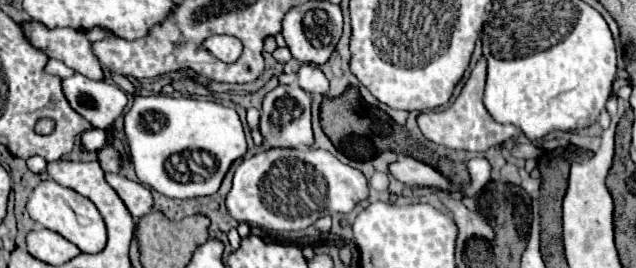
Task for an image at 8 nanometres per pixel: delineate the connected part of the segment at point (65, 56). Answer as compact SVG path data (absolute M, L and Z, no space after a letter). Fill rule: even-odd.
M30 22L22 26L26 38L46 52L50 58L62 60L66 66L76 70L78 74L84 74L92 80L102 80L102 68L98 58L92 52L90 40L86 40L84 32L74 28L54 28L48 30L38 22Z

